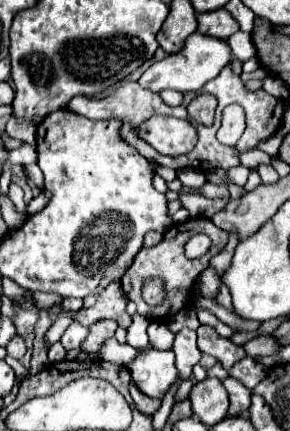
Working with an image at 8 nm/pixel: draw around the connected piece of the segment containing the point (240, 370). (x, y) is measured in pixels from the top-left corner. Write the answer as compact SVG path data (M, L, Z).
M249 356L241 358L239 362L235 362L233 368L229 370L229 376L233 376L239 382L243 382L249 390L253 390L265 378L265 374L267 374L265 372L265 366L259 364L259 362L255 362Z

